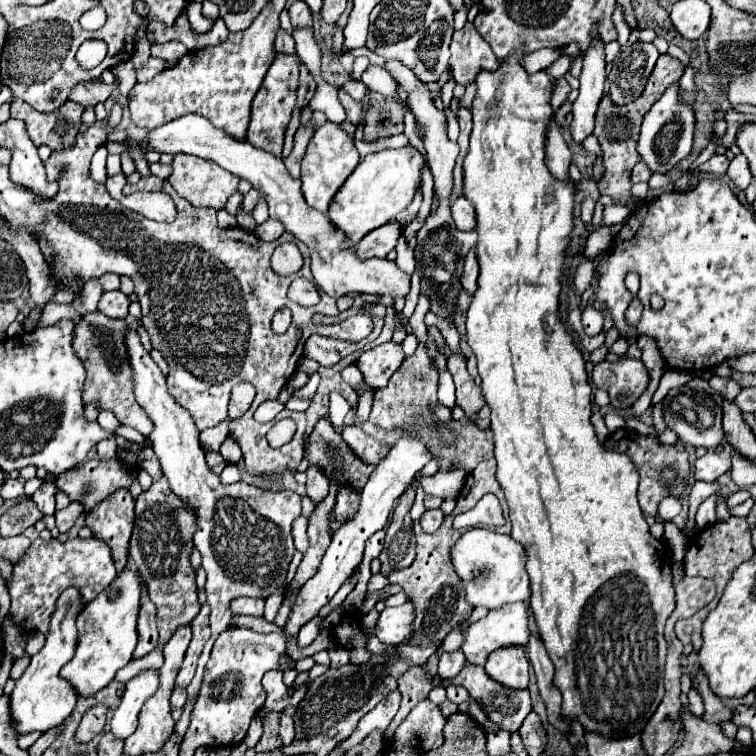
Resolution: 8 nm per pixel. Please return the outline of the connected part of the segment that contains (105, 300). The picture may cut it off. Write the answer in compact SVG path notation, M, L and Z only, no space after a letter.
M121 290L103 292L99 300L99 312L109 318L125 318L129 314L129 304L131 300Z

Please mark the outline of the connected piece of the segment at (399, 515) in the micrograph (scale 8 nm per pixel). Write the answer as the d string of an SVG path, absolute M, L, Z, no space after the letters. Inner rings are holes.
M411 484L401 496L391 514L391 522L387 528L387 538L381 560L381 574L389 574L393 570L407 568L415 560L415 538L413 538L413 520L409 510L415 500L415 484Z

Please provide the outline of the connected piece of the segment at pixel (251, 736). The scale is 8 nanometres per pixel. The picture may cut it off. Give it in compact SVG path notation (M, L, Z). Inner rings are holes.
M255 718L255 720L251 722L251 726L249 726L247 736L245 736L245 744L247 744L249 748L253 748L253 746L259 742L261 732L263 732L263 724L261 724L261 720L259 720L259 718Z

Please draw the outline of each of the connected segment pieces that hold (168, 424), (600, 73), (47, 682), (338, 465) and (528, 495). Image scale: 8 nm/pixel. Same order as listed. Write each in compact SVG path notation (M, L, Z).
M125 330L127 338L127 356L133 370L133 392L139 406L149 414L155 424L151 432L153 450L161 462L161 472L169 480L173 494L183 502L189 502L189 508L197 514L197 528L193 534L195 548L201 552L203 568L207 572L205 594L211 609L209 623L211 638L205 644L197 664L197 674L187 686L189 696L193 698L199 692L213 644L219 634L234 625L233 613L229 608L229 598L239 596L271 596L283 582L287 566L295 552L291 524L301 516L301 498L299 494L287 492L263 492L255 486L235 482L229 486L219 484L219 476L211 474L205 462L205 454L199 448L197 426L191 420L189 412L175 404L165 386L165 376L159 366L153 362L149 352L139 342L135 330Z
M595 40L593 46L583 52L583 72L579 76L579 82L579 98L575 100L575 110L571 112L571 138L575 144L581 144L587 136L591 136L595 126L595 112L603 98L605 52L601 40Z
M67 588L59 602L57 610L51 618L51 630L49 638L43 646L41 652L31 656L31 664L23 672L19 680L15 680L15 688L9 696L9 714L11 714L11 726L17 736L27 734L27 732L47 732L53 726L59 726L63 720L67 720L75 708L77 694L73 688L59 676L59 670L73 658L75 646L77 646L77 628L75 628L75 618L79 614L79 594L75 588Z
M321 418L315 430L307 436L307 454L309 464L321 466L329 478L337 480L337 484L349 482L361 490L373 472L373 466L363 464L349 450L341 434L335 432L327 418Z
M511 54L509 60L505 64L501 64L501 68L497 72L481 72L477 76L477 96L475 96L475 102L473 102L473 132L471 132L471 144L469 144L469 154L463 162L463 170L465 170L465 178L463 178L463 196L469 198L469 202L473 202L475 210L477 210L477 234L479 234L479 242L477 242L477 258L479 258L479 286L477 286L477 292L473 294L473 302L467 310L467 342L473 350L473 354L477 356L477 368L479 368L479 376L481 376L481 394L485 398L485 404L491 408L491 430L493 430L493 442L495 442L495 460L497 460L497 482L505 494L505 500L509 504L509 518L513 522L513 530L511 530L511 536L521 542L527 550L527 574L529 574L529 580L531 580L531 610L533 610L533 620L539 628L539 634L543 638L543 644L547 648L547 654L555 666L555 678L553 678L553 684L557 686L557 690L561 690L561 696L563 696L563 702L561 702L561 714L565 714L565 718L569 720L577 720L581 722L583 730L593 730L597 734L605 734L607 738L625 738L625 736L633 736L637 732L641 732L647 724L647 720L651 718L651 714L657 710L659 702L663 700L663 694L665 694L665 686L663 686L663 668L665 668L665 656L667 656L667 642L663 638L663 628L665 628L665 622L667 618L671 616L671 612L675 610L675 590L673 590L673 574L671 574L671 550L669 546L663 542L663 540L655 540L651 534L649 534L649 524L645 522L643 518L643 512L639 508L639 502L637 502L637 486L639 486L639 474L637 474L637 468L633 466L633 460L627 456L627 454L619 454L619 452L607 452L603 448L603 444L597 440L595 436L595 430L593 430L593 424L589 422L589 416L591 416L591 386L589 386L589 376L585 372L585 360L583 360L583 354L581 350L575 346L573 342L573 336L567 332L567 328L563 326L561 322L561 316L559 316L559 294L561 294L561 276L565 272L565 254L567 254L567 248L571 244L571 236L573 236L573 208L575 208L575 194L577 193L577 188L573 187L573 184L568 184L567 182L562 182L555 180L555 176L547 170L545 166L545 132L547 132L547 126L551 124L553 120L553 108L549 104L551 100L551 78L547 76L547 72L539 72L539 74L533 74L529 76L523 66L519 64L519 60L523 58L523 54Z

